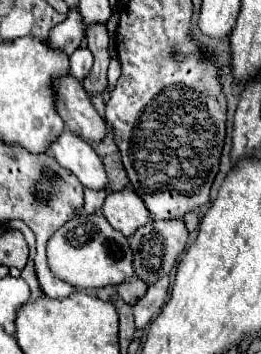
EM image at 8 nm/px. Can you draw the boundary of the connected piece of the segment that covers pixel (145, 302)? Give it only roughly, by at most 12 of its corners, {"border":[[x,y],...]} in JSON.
{"border":[[159,278],[133,306],[143,330],[167,300],[169,278]]}

